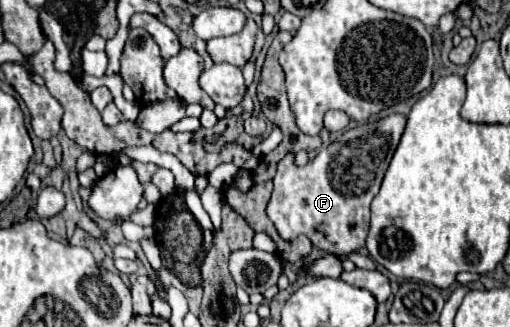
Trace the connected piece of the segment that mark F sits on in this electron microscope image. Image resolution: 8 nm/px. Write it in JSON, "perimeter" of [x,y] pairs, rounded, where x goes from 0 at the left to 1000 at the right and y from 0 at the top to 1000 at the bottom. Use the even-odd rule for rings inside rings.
{"perimeter":[[[765,349],[749,367],[686,391],[588,514],[576,508],[573,477],[561,477],[545,502],[533,606],[522,636],[545,716],[557,734],[600,716],[624,765],[655,783],[714,758],[725,697],[725,618],[745,581],[749,544],[792,410],[796,367],[792,349]]]}

